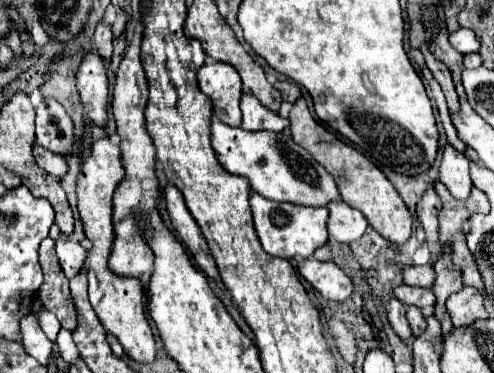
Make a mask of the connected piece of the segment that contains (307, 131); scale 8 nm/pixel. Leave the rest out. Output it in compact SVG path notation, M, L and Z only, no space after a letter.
M300 98L296 100L294 108L290 110L290 128L292 128L292 138L294 142L302 144L302 148L306 148L312 158L316 162L320 162L330 176L336 180L338 190L342 200L360 210L368 224L386 240L390 240L392 244L404 244L410 234L412 234L412 214L408 212L404 200L400 198L400 194L396 192L396 188L392 186L392 182L386 178L386 174L362 152L358 152L356 148L352 148L350 144L346 144L344 140L340 140L338 136L334 136L332 132L328 132L322 124L318 124L312 114L308 112L306 100Z

